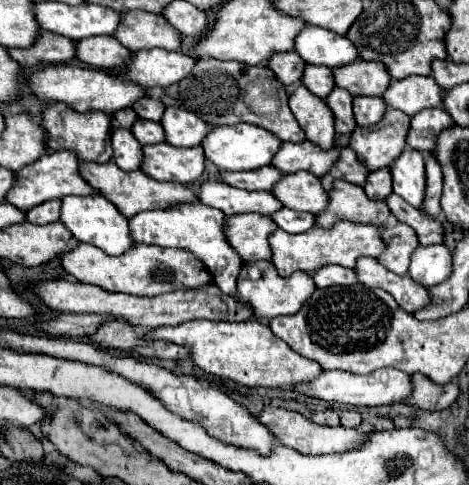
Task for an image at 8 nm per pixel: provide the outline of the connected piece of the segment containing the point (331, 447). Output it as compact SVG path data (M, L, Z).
M265 408L255 420L259 420L263 426L267 426L267 430L287 448L297 450L299 454L309 454L309 456L319 456L319 454L331 454L331 452L347 452L349 448L355 448L357 444L361 444L361 440L365 438L363 432L351 428L329 428L329 426L319 426L311 420L307 420L305 416L301 416L299 412L291 412L285 408Z

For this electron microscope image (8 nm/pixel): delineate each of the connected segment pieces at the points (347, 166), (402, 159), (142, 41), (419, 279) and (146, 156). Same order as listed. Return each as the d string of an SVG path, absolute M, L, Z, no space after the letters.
M343 148L337 162L333 164L333 168L325 176L321 176L319 180L325 190L333 184L333 180L339 180L339 178L347 180L351 184L363 186L367 180L367 174L369 174L367 168L363 168L363 164L355 158L355 152L351 148Z
M405 148L401 156L389 166L393 178L393 192L411 206L419 208L425 196L425 158L413 148Z
M145 10L123 12L113 36L131 52L145 48L165 48L179 50L179 32L173 32L161 14L151 14Z
M445 244L437 246L419 246L409 264L409 278L413 278L417 284L431 288L435 284L441 284L445 278L449 278L451 272L451 252Z
M153 144L143 146L141 172L151 176L153 180L167 180L189 184L195 182L205 168L205 154L201 146L193 148L169 148L169 144Z

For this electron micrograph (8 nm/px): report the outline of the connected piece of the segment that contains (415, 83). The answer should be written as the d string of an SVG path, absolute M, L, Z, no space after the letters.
M409 76L403 80L391 80L381 96L387 106L415 116L425 108L441 106L441 88L431 76Z

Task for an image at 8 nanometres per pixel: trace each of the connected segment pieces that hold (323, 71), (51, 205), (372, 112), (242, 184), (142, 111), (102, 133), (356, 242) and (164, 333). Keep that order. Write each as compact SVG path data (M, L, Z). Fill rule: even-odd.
M305 66L303 70L303 78L301 78L301 84L305 88L309 88L315 96L319 98L325 98L327 92L333 90L333 74L329 68L317 68L317 66Z
M49 200L47 204L39 204L37 208L31 208L25 212L25 220L31 224L49 224L59 220L59 208L61 200Z
M353 98L353 116L357 126L373 126L385 114L385 102L381 98Z
M263 166L251 172L221 172L221 182L245 190L271 190L279 178L281 176L273 170L273 166Z
M139 98L137 102L133 102L131 106L139 118L145 118L145 120L153 120L153 122L159 122L161 120L161 112L165 112L165 104L161 100L155 100L155 98Z
M51 104L41 118L41 126L47 132L45 146L51 152L57 150L73 150L81 162L109 162L113 150L109 148L109 116L105 112L71 112L67 104Z
M337 222L329 230L313 226L309 232L303 232L303 234L289 234L281 228L277 228L269 236L269 244L271 244L271 252L273 252L271 262L277 268L279 276L283 276L283 278L291 276L295 270L313 274L317 268L327 266L327 264L355 268L357 258L361 258L361 256L377 258L377 254L381 254L385 250L385 244L381 244L381 238L379 238L379 228L353 224L353 222Z
M191 320L179 326L163 326L149 330L145 340L165 340L189 348L191 360L203 372L219 378L239 382L243 386L267 386L267 388L289 388L297 380L313 380L321 374L321 366L315 360L303 358L293 352L285 342L281 342L271 328L261 320L247 322L209 322Z

